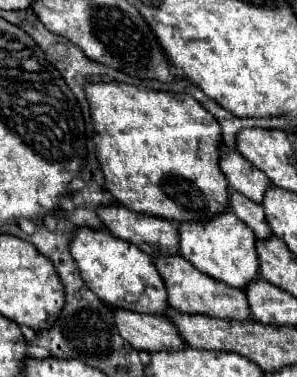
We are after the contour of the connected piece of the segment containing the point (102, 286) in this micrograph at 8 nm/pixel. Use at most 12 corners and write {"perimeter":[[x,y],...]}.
{"perimeter":[[109,230],[69,240],[85,284],[141,314],[169,306],[153,258]]}

